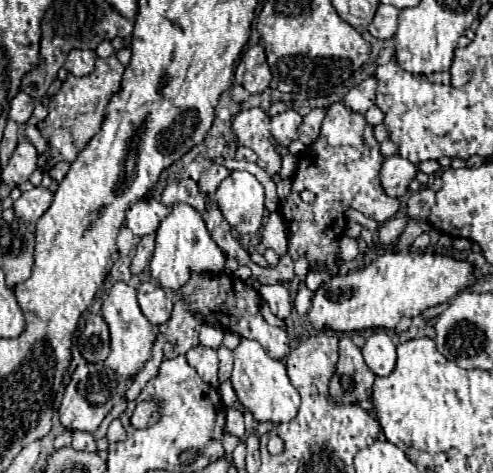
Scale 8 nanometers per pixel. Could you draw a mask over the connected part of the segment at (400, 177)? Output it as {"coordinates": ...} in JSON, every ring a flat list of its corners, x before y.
{"coordinates":[[400,155,388,157,380,171,382,187,390,197,402,197,408,191,410,183,416,179,416,173,418,167,408,159,402,159]]}

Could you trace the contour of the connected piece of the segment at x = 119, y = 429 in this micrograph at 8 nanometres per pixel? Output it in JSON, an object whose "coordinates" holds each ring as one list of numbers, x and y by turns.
{"coordinates":[[114,419,114,421,110,423,110,427,108,427,108,435,106,435,106,437,108,437,108,441,110,441,110,443,126,439,126,431,124,431,124,427,122,427,120,419]]}

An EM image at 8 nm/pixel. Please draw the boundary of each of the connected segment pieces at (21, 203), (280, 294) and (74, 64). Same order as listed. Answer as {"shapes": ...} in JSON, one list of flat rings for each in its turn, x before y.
{"shapes":[[[34,187,32,191,24,191,18,201,14,201,16,219,24,223,36,223,52,203,52,193,44,187]],[[262,285,260,297,270,305,272,313,280,319,288,319,292,311,292,299,290,291,284,285]],[[73,49,68,55,64,67,66,67,66,71,74,73,76,77,84,77,84,75,92,73,94,61,96,61,96,53,93,50]]]}

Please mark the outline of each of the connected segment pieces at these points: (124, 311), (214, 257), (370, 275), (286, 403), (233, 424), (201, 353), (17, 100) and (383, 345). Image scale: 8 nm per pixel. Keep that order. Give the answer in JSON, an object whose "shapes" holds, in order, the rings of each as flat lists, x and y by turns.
{"shapes":[[[114,283,114,287,110,289,102,305,102,315,110,327,110,339,112,339,110,343,114,345,114,353,106,359,106,365,112,367,120,377,134,377,142,369,142,365,148,361,152,343,156,341,150,321,142,315,138,307,136,289,126,283]],[[180,203,160,223,160,227,156,231,156,249,154,249,154,255,150,261,150,273,164,289,178,291,182,285,188,283,192,273,198,273,204,269,216,269,216,267,222,269,224,263,226,263,224,253,210,239,206,223,194,207]],[[424,251,384,253,368,267,346,275,336,275,330,283,324,283,314,293,308,319,314,329,330,327,340,333,394,329,400,317,416,317,428,307,446,303,470,283,474,283,474,273,472,265,466,261]],[[242,339,240,345,234,349,234,371,230,377,234,391,238,399,244,403,244,407,256,417,256,421,264,423,270,421,274,425,284,423,294,419,298,407,300,407,300,395,292,387,288,375,286,375,286,365,282,361,272,359,258,341,252,339]],[[232,407,226,409,226,431,236,437,244,437,244,415]],[[198,345,186,353,186,359,206,383,210,383,212,387,220,385,220,381,218,381,218,357,216,357,214,349]],[[20,91,10,103,10,119,16,121,18,125,30,121,32,111,34,111,34,99,30,99,30,95,26,95,24,91]],[[374,331,366,339,362,355,374,375,390,375,396,365,396,345,386,331]]]}

